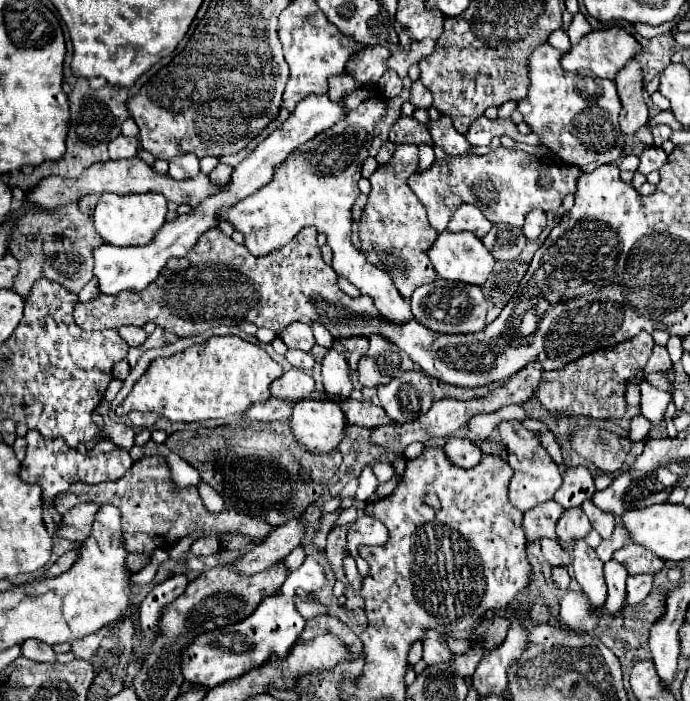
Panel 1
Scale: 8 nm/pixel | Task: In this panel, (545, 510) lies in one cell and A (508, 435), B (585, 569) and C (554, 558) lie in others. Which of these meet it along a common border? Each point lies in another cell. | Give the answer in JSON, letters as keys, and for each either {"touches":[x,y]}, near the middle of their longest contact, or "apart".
{"A":{"touches":[537,504]},"B":"apart","C":{"touches":[548,538]}}

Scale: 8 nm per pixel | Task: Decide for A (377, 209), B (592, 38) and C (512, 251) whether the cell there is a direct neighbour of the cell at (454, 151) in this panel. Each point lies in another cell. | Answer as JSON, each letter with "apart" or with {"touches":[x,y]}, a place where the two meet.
{"A":{"touches":[420,202]},"B":"apart","C":{"touches":[507,224]}}

